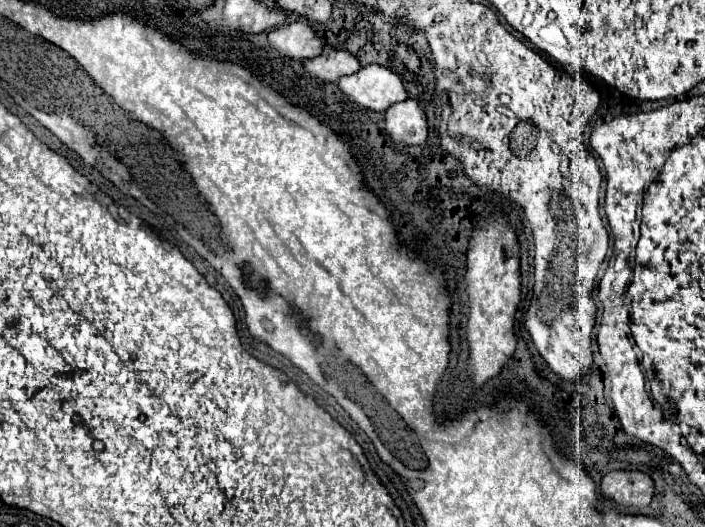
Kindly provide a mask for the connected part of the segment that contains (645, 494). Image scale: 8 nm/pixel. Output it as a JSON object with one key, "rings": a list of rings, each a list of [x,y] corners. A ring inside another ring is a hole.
{"rings":[[[610,471],[602,477],[600,491],[620,507],[646,509],[654,493],[654,483],[642,471]]]}

